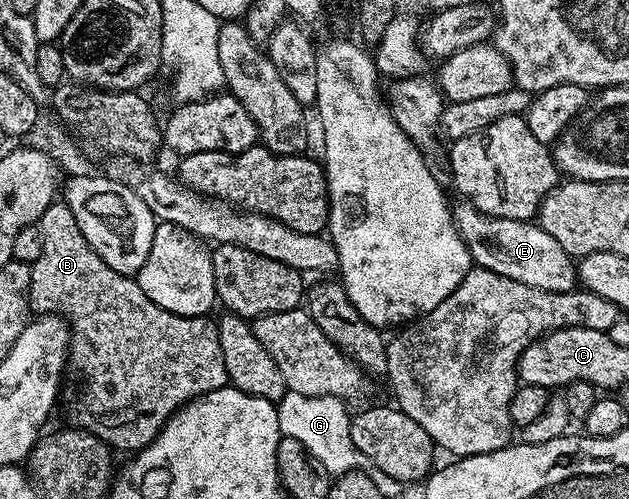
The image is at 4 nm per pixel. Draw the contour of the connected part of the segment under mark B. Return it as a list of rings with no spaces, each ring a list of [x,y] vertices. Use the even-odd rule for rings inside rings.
[[[55,200],[51,203],[50,207],[44,212],[42,216],[40,216],[38,222],[36,223],[38,231],[40,232],[40,256],[32,265],[30,266],[30,304],[31,307],[38,314],[56,314],[61,316],[68,323],[70,328],[70,356],[69,361],[72,363],[73,369],[74,366],[76,369],[82,373],[82,378],[86,383],[82,386],[82,395],[78,398],[78,418],[80,421],[81,429],[88,431],[89,434],[94,434],[100,441],[106,443],[107,446],[113,448],[115,451],[118,450],[130,450],[129,452],[137,452],[142,450],[148,444],[152,444],[152,440],[154,437],[162,431],[163,424],[166,423],[168,419],[177,412],[177,410],[181,410],[183,406],[186,405],[187,402],[191,402],[194,398],[200,398],[203,394],[211,394],[213,390],[219,390],[220,388],[224,388],[230,381],[230,377],[228,376],[228,368],[224,368],[224,352],[220,352],[220,336],[218,335],[218,327],[215,325],[213,321],[209,322],[211,319],[209,317],[203,316],[200,318],[189,318],[188,316],[176,316],[176,312],[168,312],[164,308],[160,308],[160,304],[156,304],[152,300],[148,300],[148,296],[144,296],[144,288],[140,288],[140,284],[128,274],[121,274],[120,272],[116,272],[112,268],[108,268],[108,264],[104,264],[104,260],[100,260],[100,256],[98,253],[92,249],[92,247],[88,244],[88,240],[84,240],[84,232],[80,232],[80,224],[76,224],[76,216],[72,216],[72,208],[68,208],[66,206],[65,201]]]

